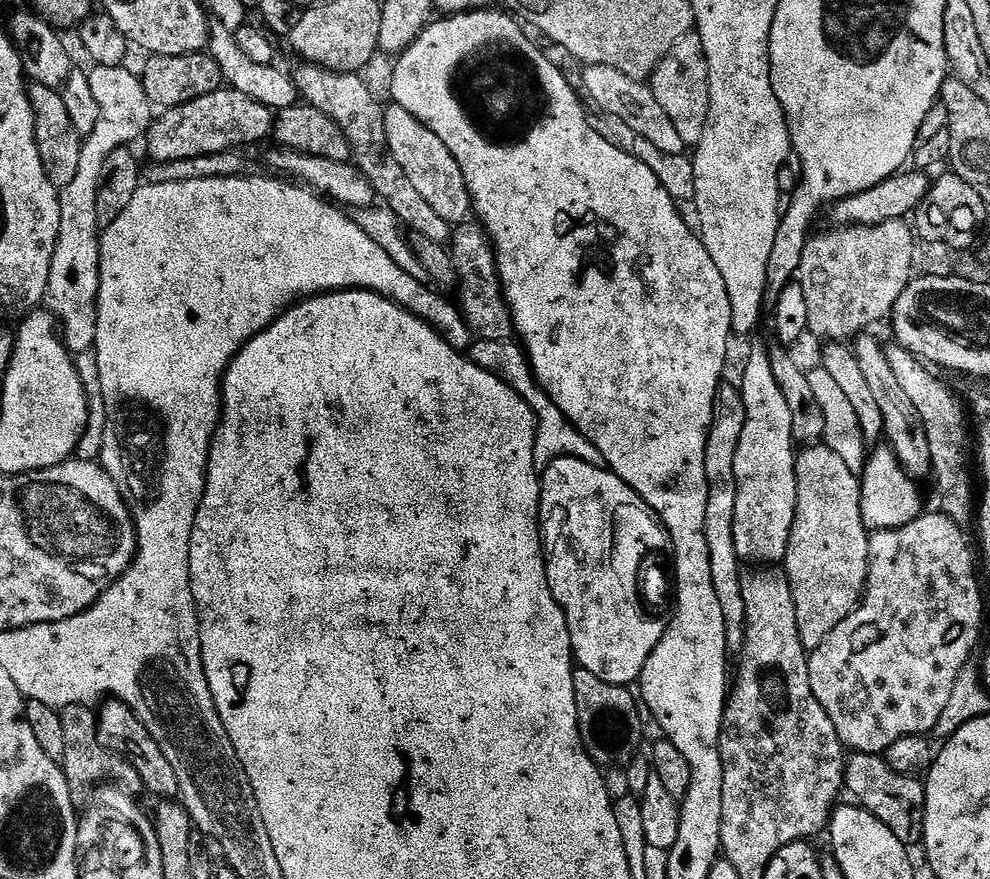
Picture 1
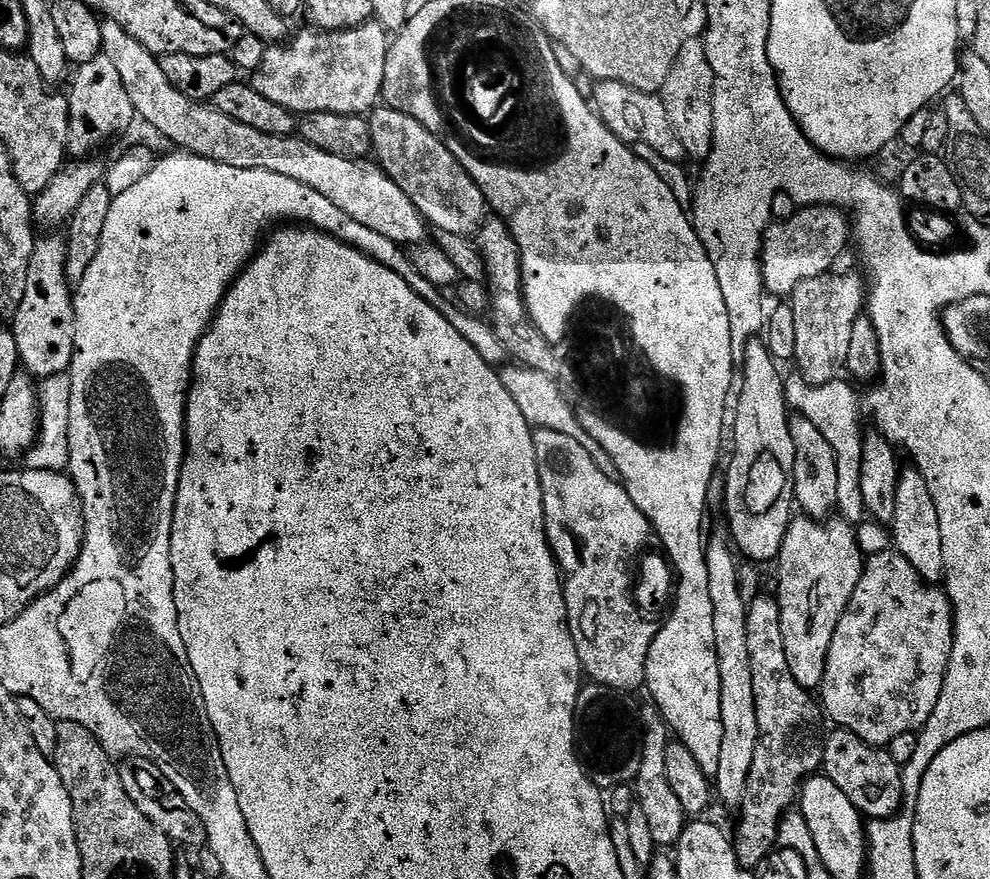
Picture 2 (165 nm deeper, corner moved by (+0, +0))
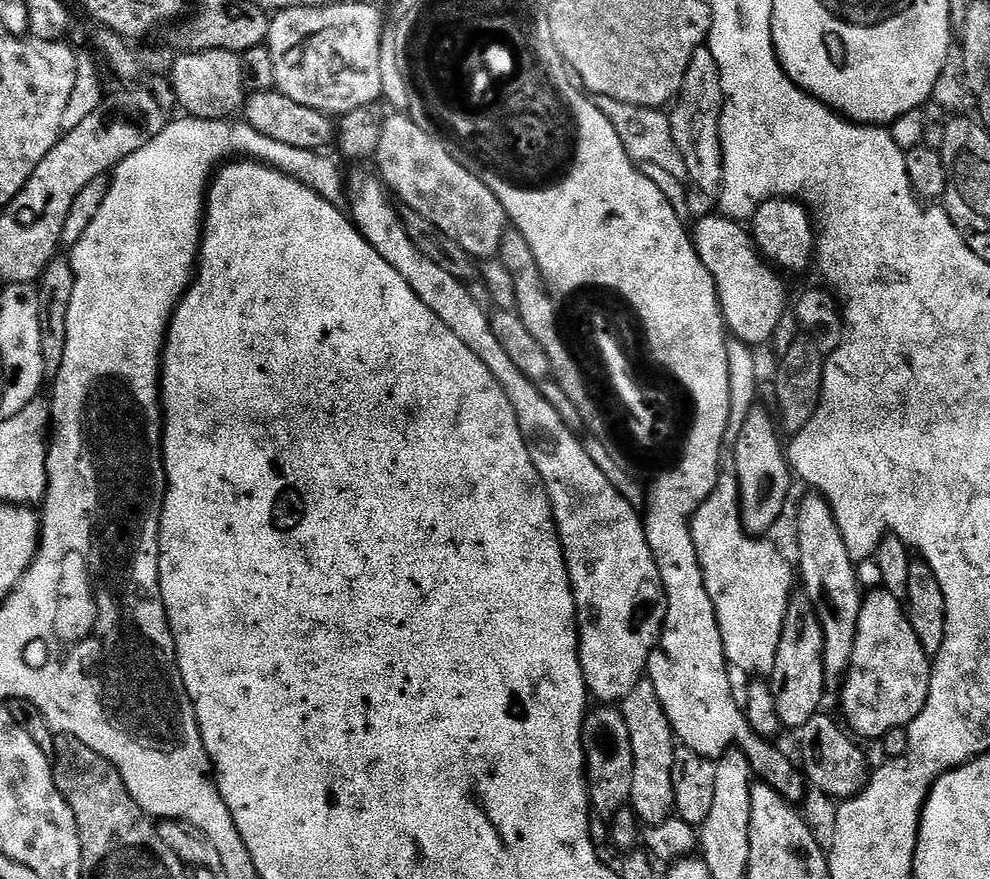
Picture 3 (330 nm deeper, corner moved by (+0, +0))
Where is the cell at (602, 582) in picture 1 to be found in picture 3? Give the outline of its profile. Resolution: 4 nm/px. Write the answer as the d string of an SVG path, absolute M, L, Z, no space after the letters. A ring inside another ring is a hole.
M375 171L371 172L356 172L352 177L348 176L346 180L346 204L350 211L350 219L357 228L360 229L362 235L366 238L366 242L370 242L370 246L374 246L374 250L378 250L378 254L382 254L382 258L386 258L386 262L390 262L390 266L394 266L394 270L398 270L398 274L402 274L402 278L406 278L406 282L410 286L410 290L414 290L414 294L418 294L418 298L422 298L422 302L426 302L426 306L430 306L430 310L434 310L434 314L438 314L438 318L442 318L442 322L446 322L446 326L450 326L450 330L454 330L454 334L458 334L458 338L462 338L462 342L466 342L466 346L470 346L470 350L474 350L474 354L478 354L478 358L486 366L486 370L490 370L490 374L494 374L494 378L498 378L498 382L506 390L506 394L510 398L510 402L516 411L518 418L518 426L524 435L526 446L530 450L530 458L534 462L534 466L538 470L540 480L544 483L544 492L548 495L548 501L552 507L552 520L556 523L556 532L560 535L560 545L564 551L564 561L568 567L568 577L572 583L572 593L574 594L574 602L576 603L576 634L580 637L580 665L584 671L584 681L588 687L589 693L593 697L596 696L600 702L620 702L624 697L632 693L632 689L640 683L645 675L648 666L648 653L654 647L654 633L652 633L652 620L648 620L648 612L644 612L644 592L648 592L648 596L652 596L652 600L662 600L662 589L660 587L660 571L656 566L656 559L648 545L648 539L644 533L644 522L639 511L635 512L632 509L633 505L626 498L622 498L622 494L618 494L618 490L614 490L614 486L610 482L610 478L606 478L606 474L602 474L602 470L598 470L594 466L594 458L590 458L590 454L584 448L584 440L581 437L576 437L574 433L568 429L568 424L564 421L564 416L539 392L537 385L529 376L522 374L522 370L518 370L518 366L514 366L514 362L510 362L510 354L506 354L506 350L502 350L502 342L498 342L498 338L494 338L494 330L489 313L482 310L482 306L478 306L478 302L474 302L474 298L470 298L465 281L454 278L454 274L446 274L446 270L442 270L442 266L438 266L438 262L434 262L430 258L426 258L426 254L422 254L422 250L418 250L418 246L414 246L414 242L410 242L410 234L407 228L404 227L404 221L398 215L392 206L389 189L385 183L378 178Z

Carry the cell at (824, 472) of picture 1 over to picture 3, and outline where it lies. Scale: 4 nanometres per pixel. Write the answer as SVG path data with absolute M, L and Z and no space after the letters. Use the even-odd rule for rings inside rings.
M807 603L789 607L782 620L780 641L770 669L770 687L776 703L777 718L786 729L795 730L821 711L820 698L824 691L824 635L816 614Z

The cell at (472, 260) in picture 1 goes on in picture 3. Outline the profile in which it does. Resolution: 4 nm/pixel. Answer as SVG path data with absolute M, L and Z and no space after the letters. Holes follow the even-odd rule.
M508 230L500 238L498 259L506 266L514 284L514 294L516 295L514 310L522 318L522 326L526 326L526 330L530 330L530 334L534 336L534 342L538 342L538 346L546 354L551 375L553 377L556 375L556 380L560 383L565 398L580 411L580 414L595 413L598 406L588 393L588 384L584 381L579 366L576 365L577 357L570 351L569 345L560 336L557 325L553 323L553 315L558 311L558 305L552 301L553 293L550 291L549 285L544 283L544 275L540 273L540 267L534 258L534 250L530 250L526 238L522 238L520 232Z

